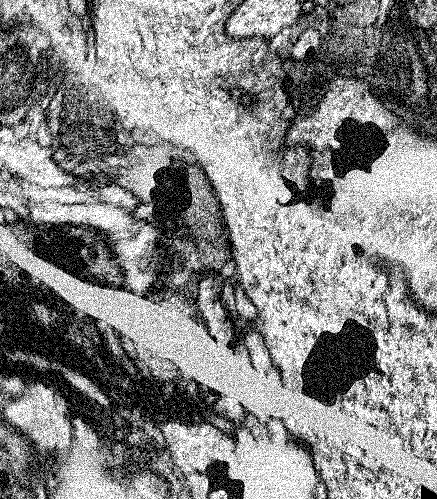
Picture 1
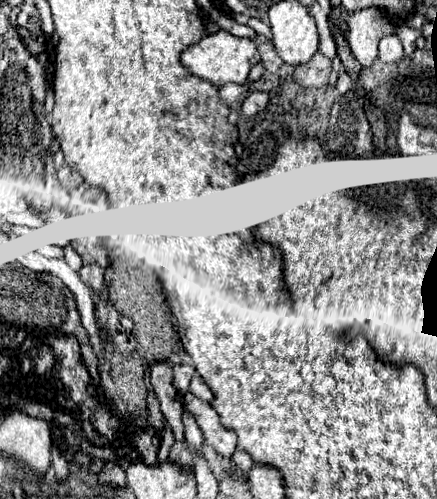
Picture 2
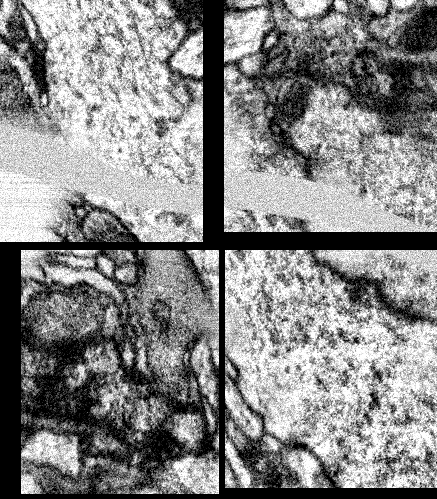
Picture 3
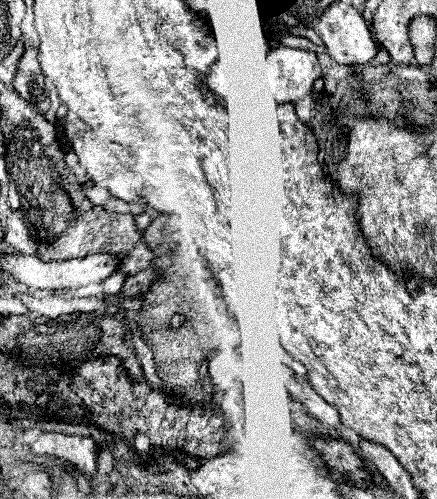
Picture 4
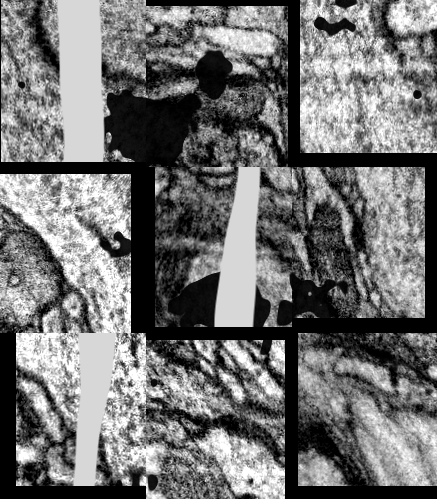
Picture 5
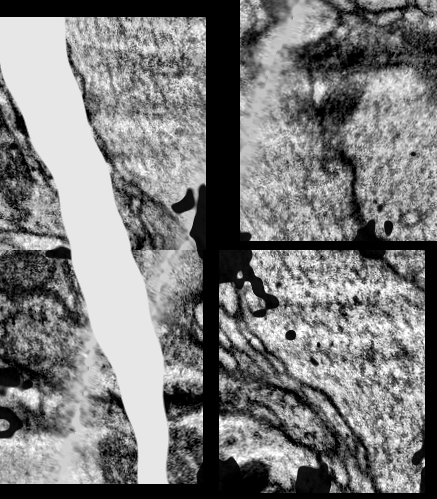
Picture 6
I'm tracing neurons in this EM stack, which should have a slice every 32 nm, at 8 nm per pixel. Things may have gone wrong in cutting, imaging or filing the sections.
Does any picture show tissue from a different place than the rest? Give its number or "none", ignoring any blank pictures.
none

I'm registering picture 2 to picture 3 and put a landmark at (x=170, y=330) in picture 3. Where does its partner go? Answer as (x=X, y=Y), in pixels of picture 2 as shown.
(x=132, y=348)

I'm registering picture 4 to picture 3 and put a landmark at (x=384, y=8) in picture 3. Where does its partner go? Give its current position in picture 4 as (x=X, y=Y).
(x=429, y=58)

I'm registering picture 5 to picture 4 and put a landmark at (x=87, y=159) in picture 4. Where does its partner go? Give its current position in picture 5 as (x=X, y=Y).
(x=371, y=260)

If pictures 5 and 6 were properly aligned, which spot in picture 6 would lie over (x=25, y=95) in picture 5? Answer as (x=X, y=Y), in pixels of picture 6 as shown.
(x=300, y=263)

